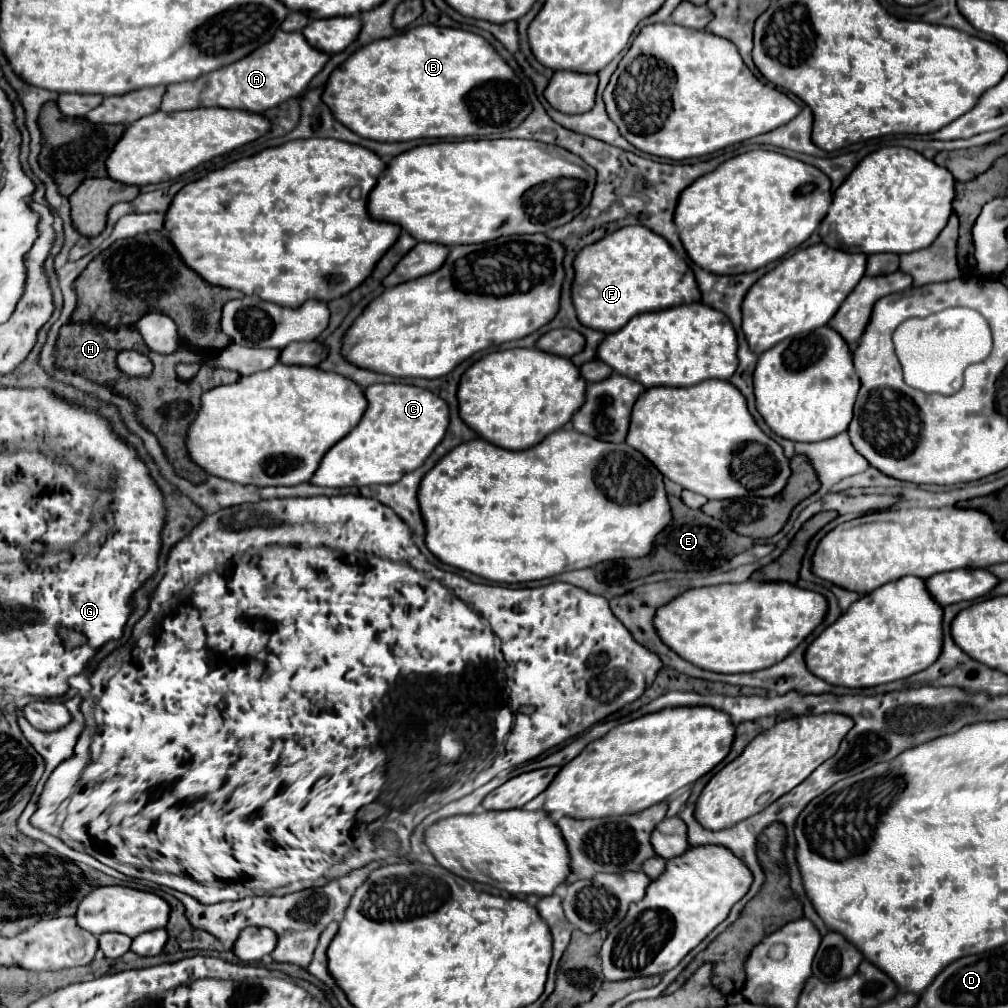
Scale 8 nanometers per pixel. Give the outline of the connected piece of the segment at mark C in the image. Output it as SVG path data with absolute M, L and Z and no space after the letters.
M374 384L374 386L366 388L366 398L368 398L368 408L366 408L360 424L328 450L320 468L312 476L312 484L332 486L332 488L394 484L404 474L420 468L424 464L424 460L432 454L432 450L442 442L448 422L450 422L448 404L442 398L438 398L436 394L432 394L430 390L410 386L410 384Z

